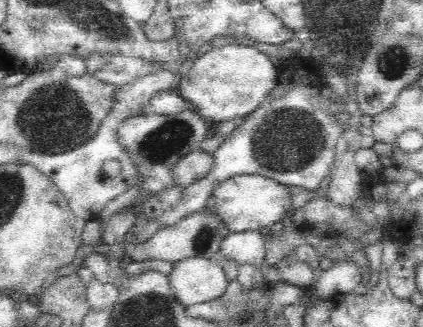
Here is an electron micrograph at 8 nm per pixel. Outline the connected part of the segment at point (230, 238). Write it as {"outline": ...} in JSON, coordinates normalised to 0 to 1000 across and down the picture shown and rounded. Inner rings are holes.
{"outline":[[[610,703],[541,713],[525,734],[515,774],[563,810],[610,810],[626,798],[626,725]]]}

